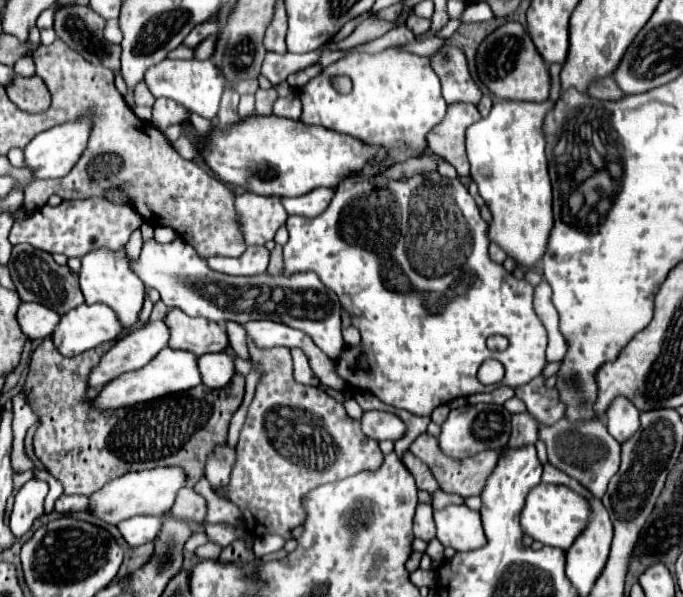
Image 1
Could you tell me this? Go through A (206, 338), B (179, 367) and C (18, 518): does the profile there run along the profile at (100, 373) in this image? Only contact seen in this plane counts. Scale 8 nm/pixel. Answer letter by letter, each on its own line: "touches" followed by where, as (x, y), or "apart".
A: touches (168, 331)
B: touches (138, 368)
C: apart

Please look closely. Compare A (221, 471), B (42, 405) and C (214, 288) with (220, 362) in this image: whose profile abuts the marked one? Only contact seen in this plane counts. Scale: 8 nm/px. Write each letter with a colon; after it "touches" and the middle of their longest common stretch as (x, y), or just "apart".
A: apart
B: touches (219, 387)
C: apart

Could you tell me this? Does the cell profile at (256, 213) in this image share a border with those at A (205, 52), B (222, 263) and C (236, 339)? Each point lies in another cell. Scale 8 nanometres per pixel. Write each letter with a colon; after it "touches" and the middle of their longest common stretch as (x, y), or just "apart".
A: apart
B: touches (255, 245)
C: apart

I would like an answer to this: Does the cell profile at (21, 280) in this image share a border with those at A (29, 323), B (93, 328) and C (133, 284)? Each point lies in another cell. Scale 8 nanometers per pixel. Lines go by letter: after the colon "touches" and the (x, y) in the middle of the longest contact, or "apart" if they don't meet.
A: touches (44, 305)
B: touches (73, 308)
C: touches (80, 288)

